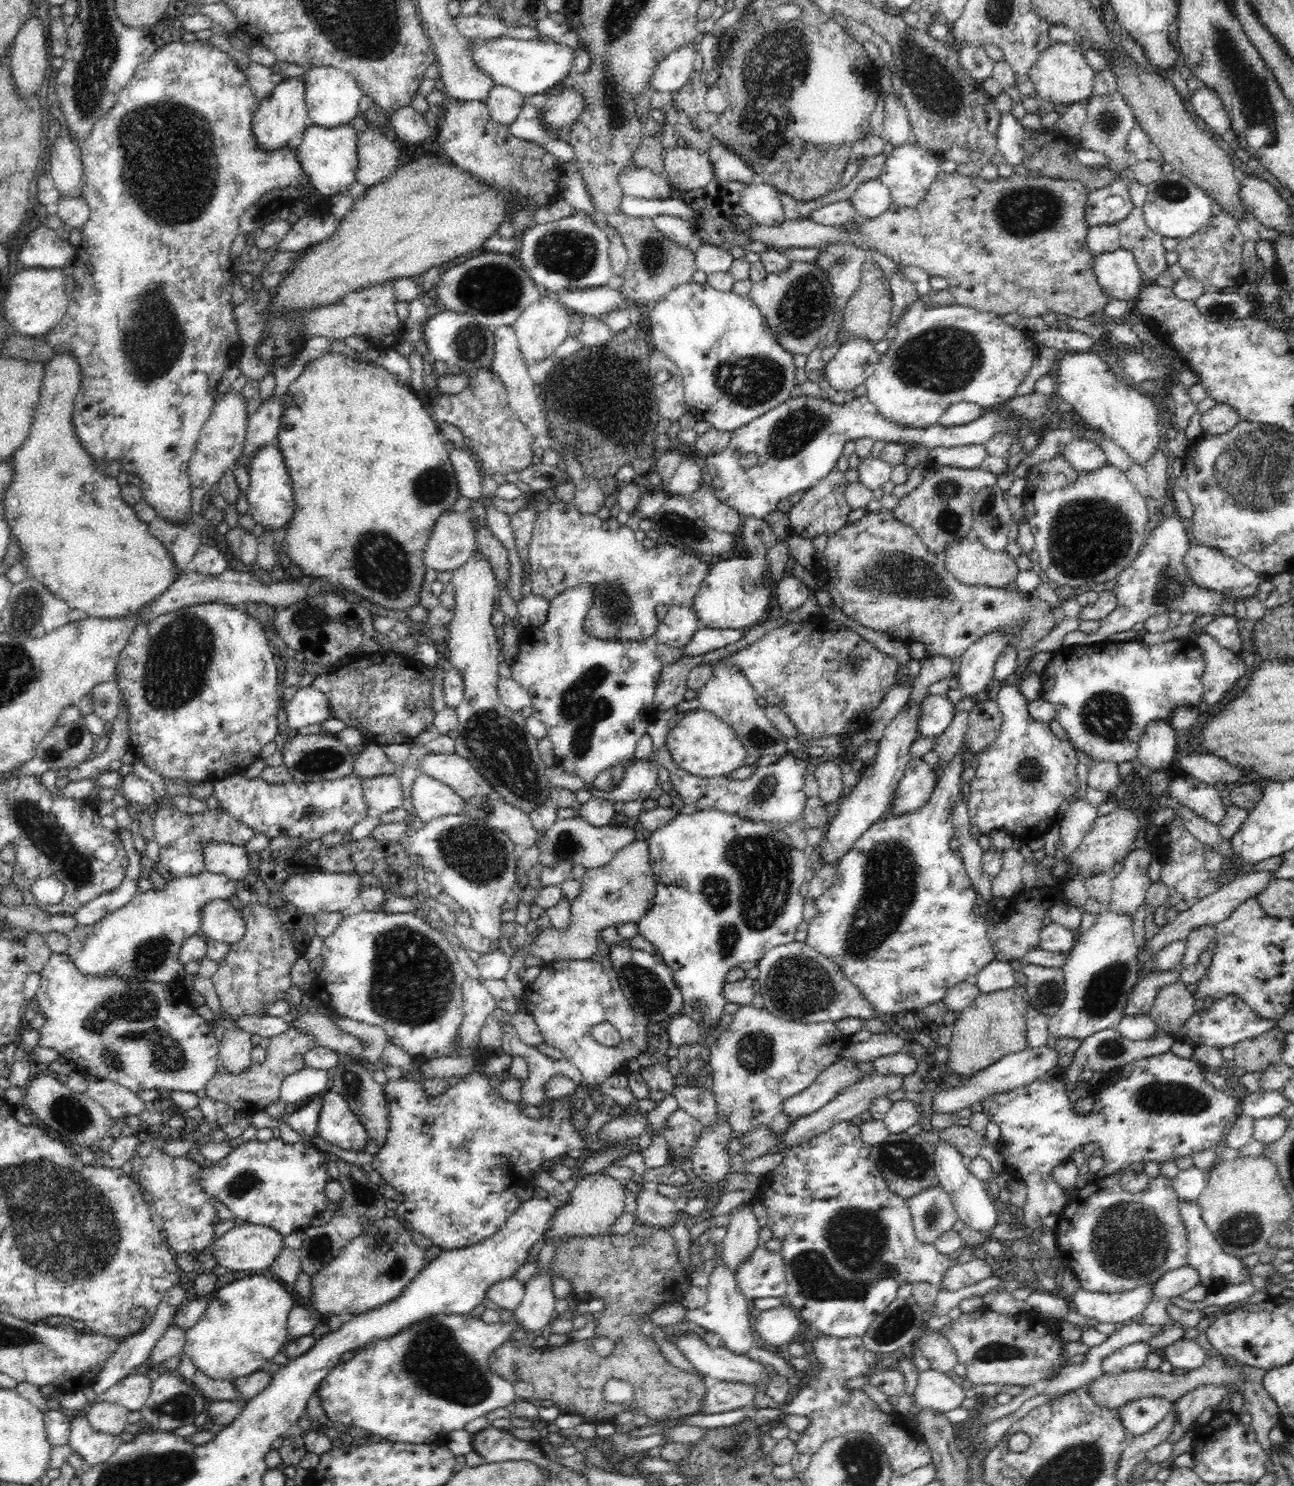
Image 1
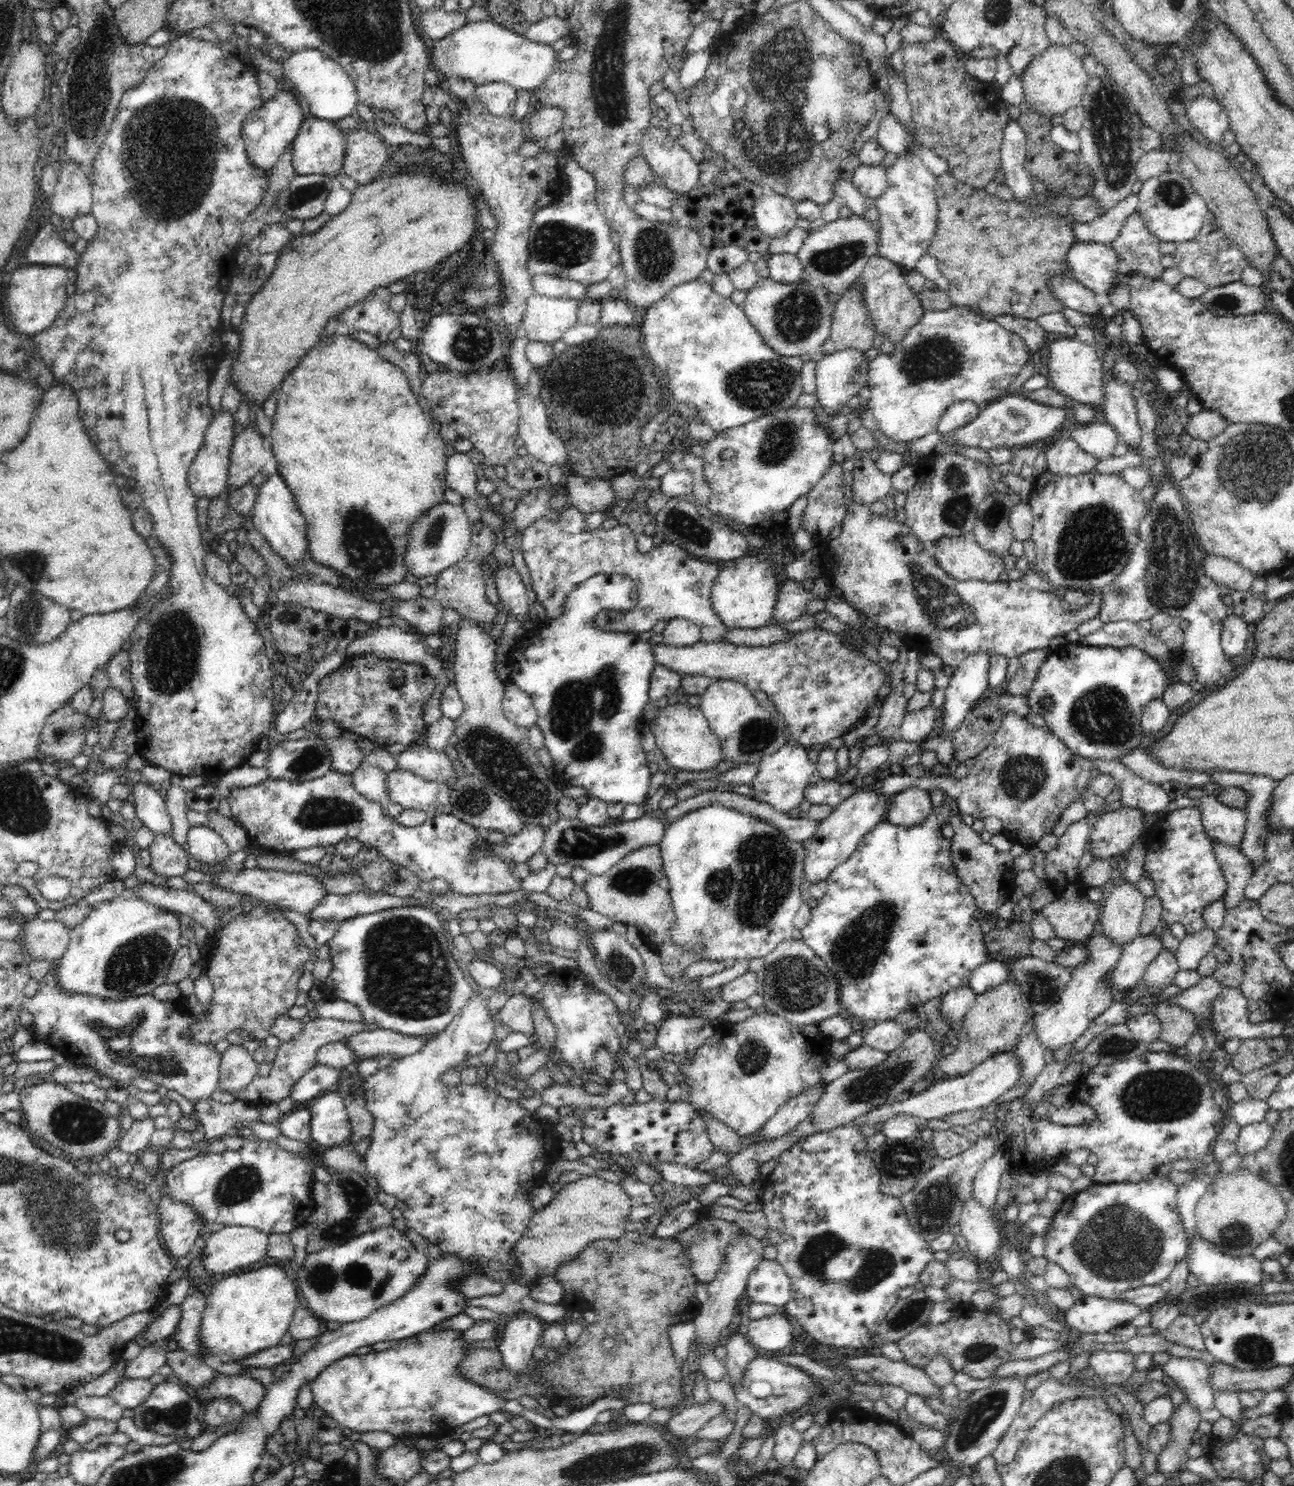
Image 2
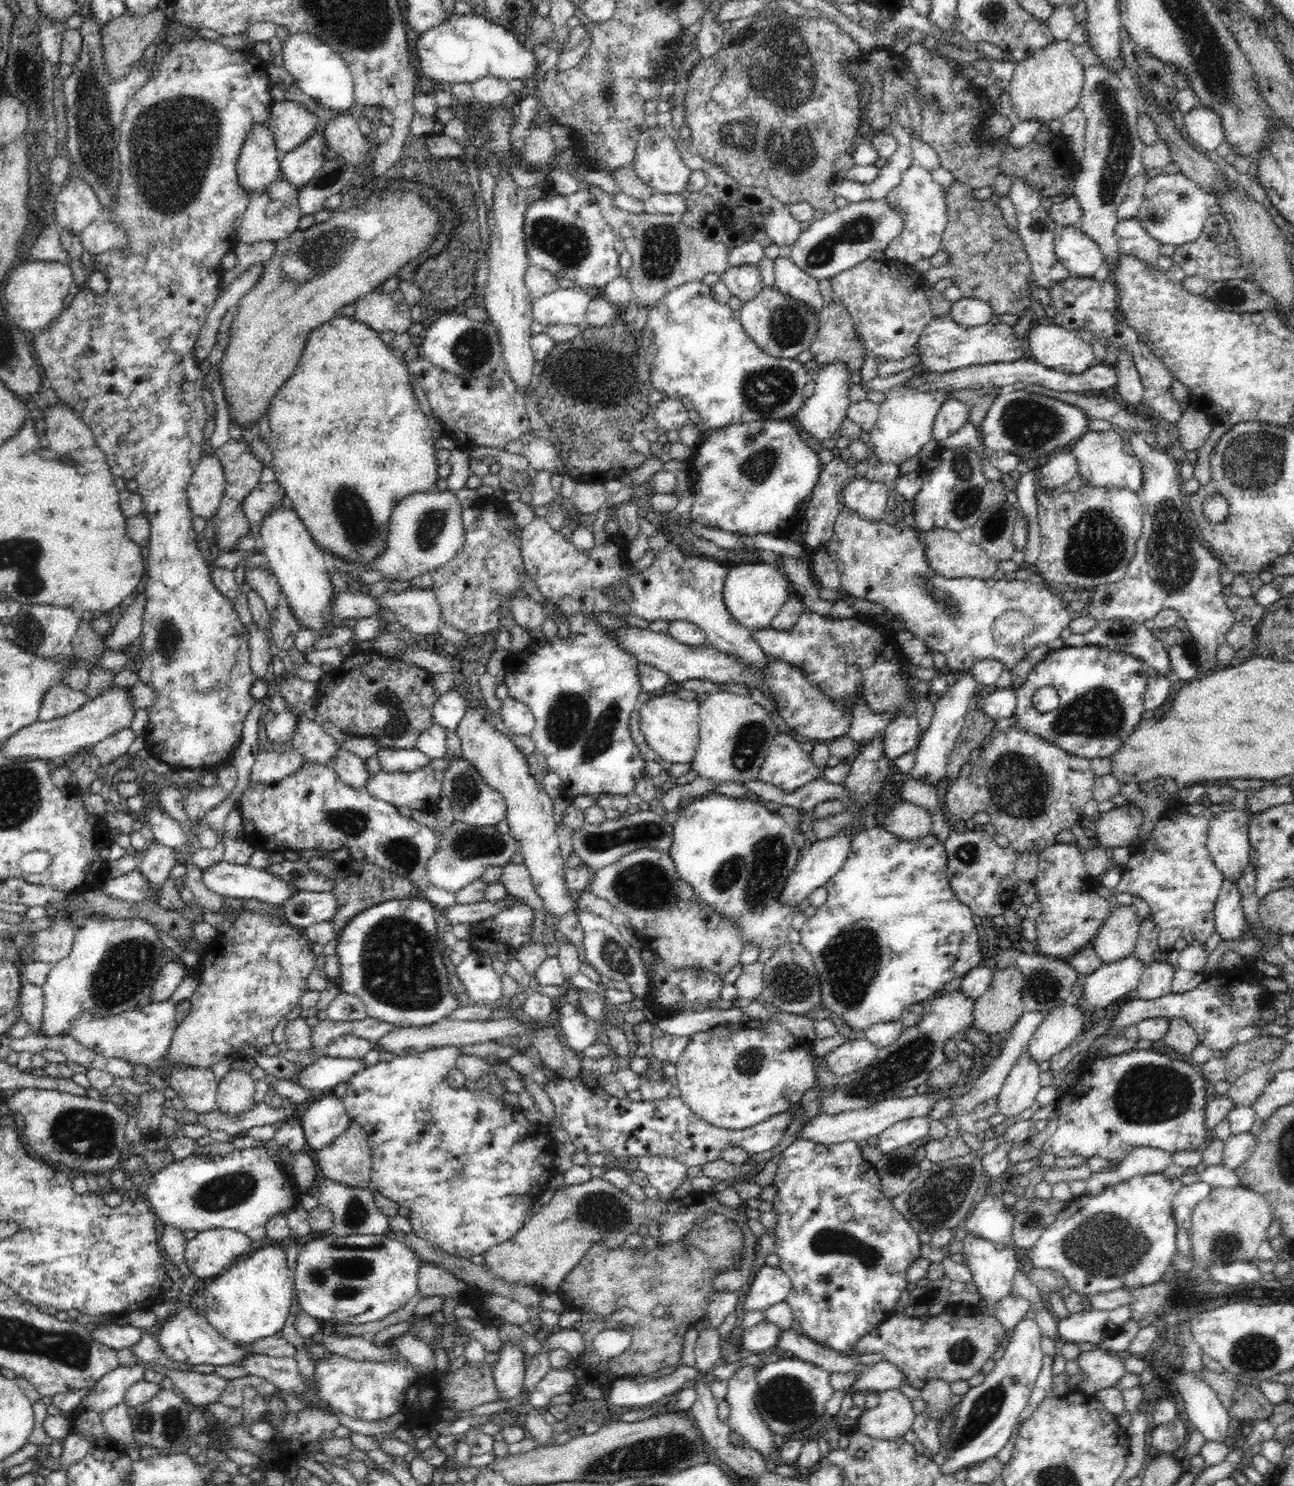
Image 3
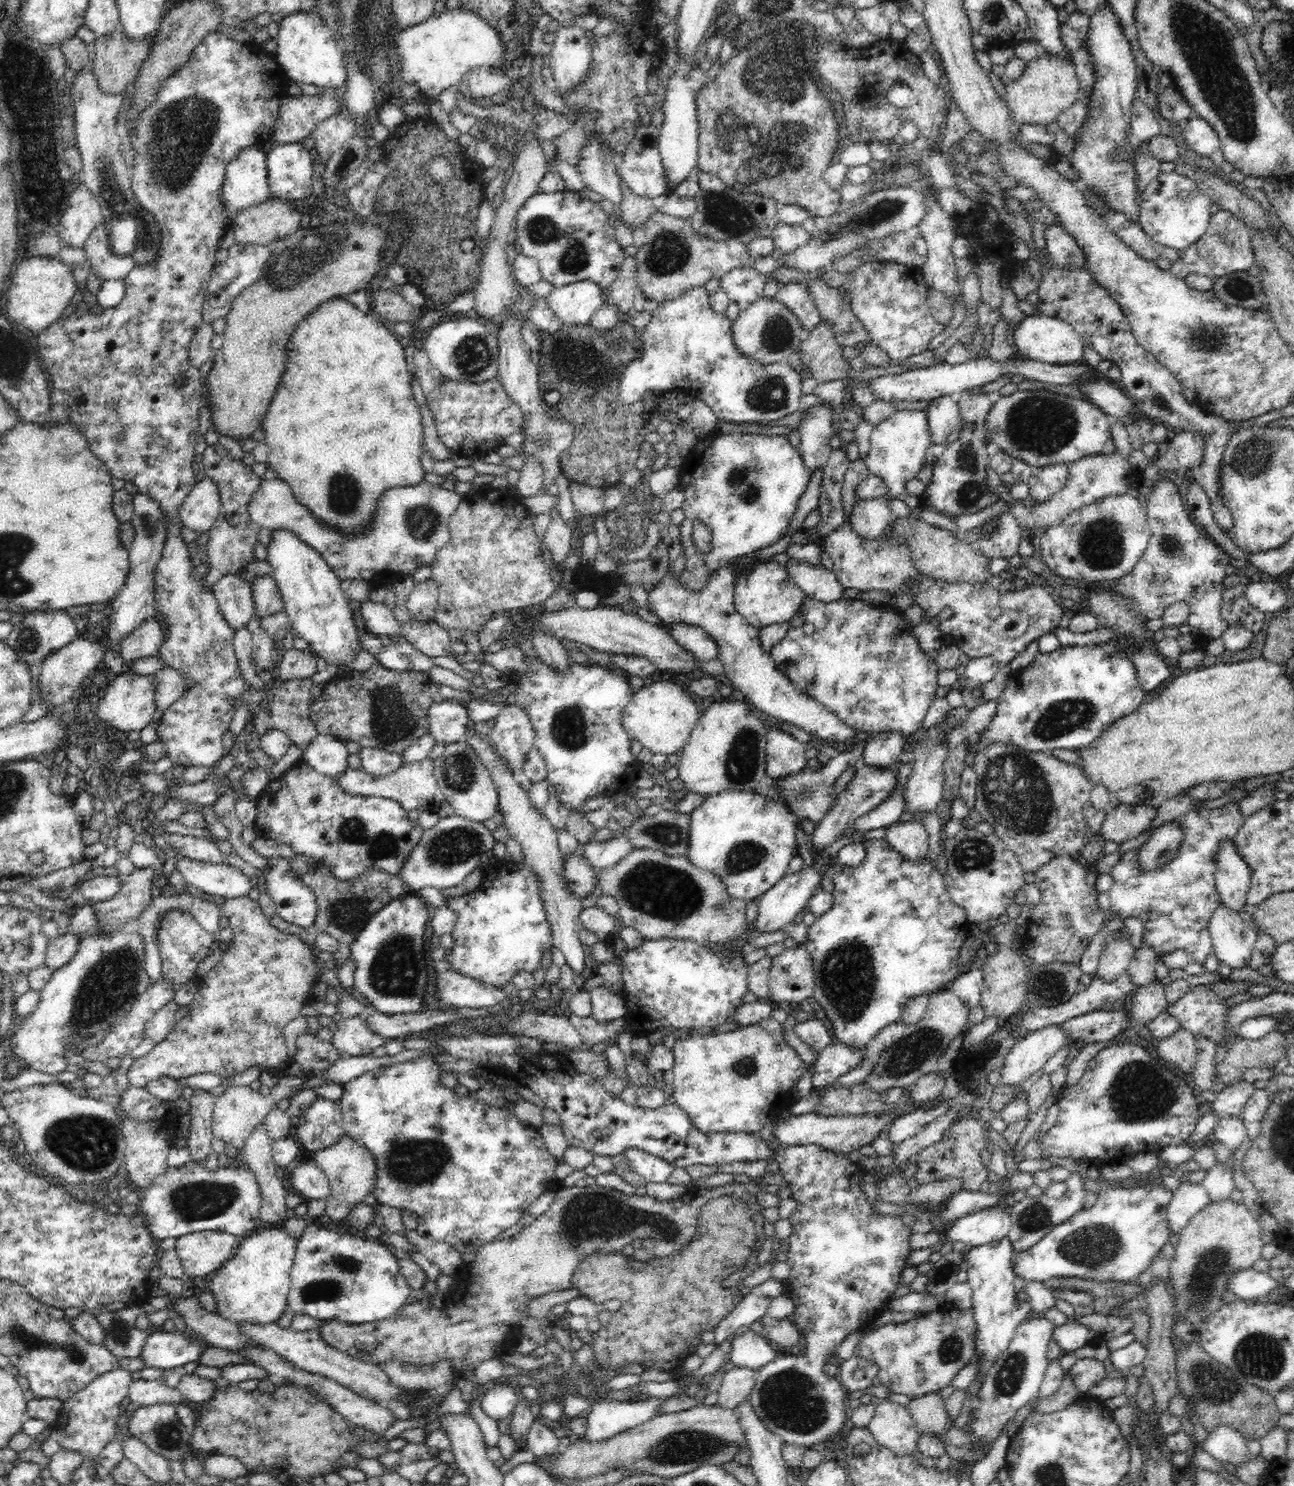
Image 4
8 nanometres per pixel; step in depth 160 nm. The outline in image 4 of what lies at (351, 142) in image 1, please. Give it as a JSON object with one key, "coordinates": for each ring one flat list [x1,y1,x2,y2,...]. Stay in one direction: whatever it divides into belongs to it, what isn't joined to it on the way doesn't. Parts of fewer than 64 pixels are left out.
{"coordinates":[[274,143,266,164,272,198,301,203,314,192,312,178,317,162,313,151,299,143]]}

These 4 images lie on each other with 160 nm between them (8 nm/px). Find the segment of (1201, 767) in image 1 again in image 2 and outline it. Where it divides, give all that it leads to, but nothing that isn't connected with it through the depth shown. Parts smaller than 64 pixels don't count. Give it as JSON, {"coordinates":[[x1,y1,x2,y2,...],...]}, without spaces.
{"coordinates":[[1209,772,1212,775,1212,782,1215,785,1222,787,1237,786,1244,790,1247,796,1246,806,1244,811,1246,813,1245,834,1241,840,1241,853,1253,864,1253,868,1258,868,1265,859,1265,837,1267,836,1268,827,1268,812,1272,806,1272,792,1276,788,1277,781,1268,778,1262,774,1244,774,1243,772]]}

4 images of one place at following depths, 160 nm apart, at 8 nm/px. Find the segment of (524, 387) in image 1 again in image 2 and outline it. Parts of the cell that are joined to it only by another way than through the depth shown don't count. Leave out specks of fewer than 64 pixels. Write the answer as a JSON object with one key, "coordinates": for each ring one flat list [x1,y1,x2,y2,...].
{"coordinates":[[519,388,517,390,517,402,519,403,521,413,519,438,524,441,526,452,528,452,530,457,544,463,548,468,555,465,563,467,567,463,567,449,564,446,564,442,550,432,550,428,548,428,548,416,546,416,546,410,544,410,542,402,538,400,538,397,529,394,527,390,519,390]]}

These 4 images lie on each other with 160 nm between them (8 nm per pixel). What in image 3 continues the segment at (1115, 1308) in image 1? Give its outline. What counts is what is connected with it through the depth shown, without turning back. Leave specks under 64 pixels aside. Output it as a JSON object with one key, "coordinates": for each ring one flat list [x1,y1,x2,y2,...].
{"coordinates":[[1129,1305,1116,1310,1100,1310,1074,1312,1057,1323,1057,1331,1061,1343,1080,1342,1102,1343,1105,1338,1116,1336,1118,1331,1132,1318]]}

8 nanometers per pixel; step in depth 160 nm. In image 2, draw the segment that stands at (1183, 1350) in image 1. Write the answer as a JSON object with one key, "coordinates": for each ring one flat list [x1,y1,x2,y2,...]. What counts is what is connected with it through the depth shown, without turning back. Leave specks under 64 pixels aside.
{"coordinates":[[1171,1357,1162,1366,1166,1381,1174,1382,1186,1393,1186,1401,1198,1411,1200,1419,1214,1424,1222,1418,1216,1409,1215,1391,1209,1384,1209,1366,1198,1359]]}

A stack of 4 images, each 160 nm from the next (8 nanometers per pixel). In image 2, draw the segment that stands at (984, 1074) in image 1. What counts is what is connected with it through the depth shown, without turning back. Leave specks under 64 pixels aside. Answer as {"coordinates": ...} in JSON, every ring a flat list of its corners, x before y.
{"coordinates":[[1012,1051,996,1053,978,1064,978,1066,975,1066,964,1076,956,1078,934,1076,927,1089,922,1092,912,1094,906,1100,891,1101,875,1107,864,1115,864,1124,868,1124,868,1126,884,1124,894,1114,909,1114,926,1121,935,1120,936,1118,944,1119,950,1114,963,1110,987,1107,1017,1083,1020,1071,1021,1066,1019,1065,1018,1057]]}

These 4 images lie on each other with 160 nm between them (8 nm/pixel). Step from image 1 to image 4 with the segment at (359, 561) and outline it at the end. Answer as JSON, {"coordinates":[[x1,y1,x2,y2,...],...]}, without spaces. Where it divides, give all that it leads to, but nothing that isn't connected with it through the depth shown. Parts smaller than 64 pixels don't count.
{"coordinates":[[338,297,322,303,314,312,302,319,290,335,287,342,287,363,276,395,272,397,266,416,261,423,265,434,265,443,269,447,268,466,276,472,276,477,284,480,292,487,296,499,300,501,316,519,322,519,331,527,338,527,343,534,360,534,373,519,377,500,387,488,407,487,424,482,425,472,421,465,421,455,424,450,421,408,417,404,411,389,411,374,406,369,404,346,398,337,384,322,376,319,372,310,360,311,348,299]]}

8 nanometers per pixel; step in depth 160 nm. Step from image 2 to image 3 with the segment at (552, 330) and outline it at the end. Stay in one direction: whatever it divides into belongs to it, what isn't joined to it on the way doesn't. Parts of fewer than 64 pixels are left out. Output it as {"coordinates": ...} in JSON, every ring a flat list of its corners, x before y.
{"coordinates":[[579,285,558,288,533,302,533,321,545,326,554,323,585,325,586,310,592,299]]}

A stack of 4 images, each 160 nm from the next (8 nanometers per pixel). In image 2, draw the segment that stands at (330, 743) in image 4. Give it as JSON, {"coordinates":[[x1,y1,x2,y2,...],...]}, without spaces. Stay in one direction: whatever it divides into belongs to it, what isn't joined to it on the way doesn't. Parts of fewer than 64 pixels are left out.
{"coordinates":[[371,759,362,761,351,775,355,789,362,796,384,806,389,803,387,774]]}

